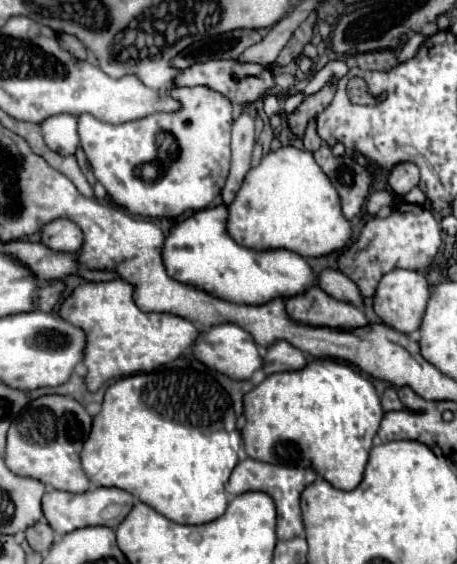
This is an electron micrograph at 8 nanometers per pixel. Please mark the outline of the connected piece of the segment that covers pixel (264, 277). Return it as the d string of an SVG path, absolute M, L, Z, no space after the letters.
M214 206L198 210L194 216L172 226L162 250L168 276L182 284L196 284L196 288L204 288L204 292L212 292L212 296L232 300L234 304L266 304L274 298L298 296L316 284L316 274L300 254L244 248L226 232L226 220L226 206Z

